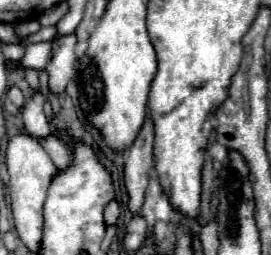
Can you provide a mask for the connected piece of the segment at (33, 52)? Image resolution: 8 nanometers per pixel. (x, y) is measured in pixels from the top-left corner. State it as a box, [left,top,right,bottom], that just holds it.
[22,42,50,68]

